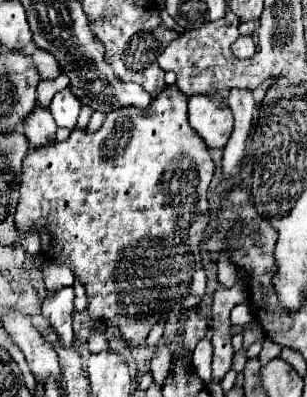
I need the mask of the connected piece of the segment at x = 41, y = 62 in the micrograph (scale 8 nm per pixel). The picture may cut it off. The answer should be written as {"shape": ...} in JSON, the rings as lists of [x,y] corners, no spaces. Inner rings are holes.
{"shape":[[[35,48],[35,52],[31,54],[35,68],[39,70],[41,76],[57,76],[59,68],[57,68],[57,60],[43,48]]]}

